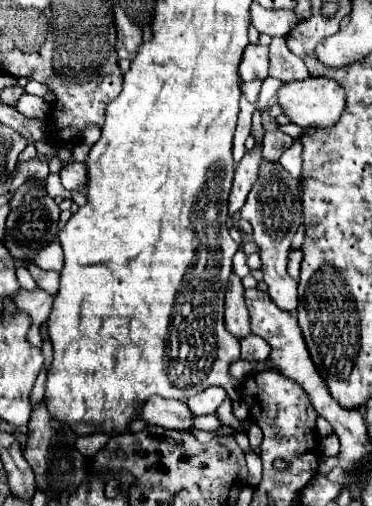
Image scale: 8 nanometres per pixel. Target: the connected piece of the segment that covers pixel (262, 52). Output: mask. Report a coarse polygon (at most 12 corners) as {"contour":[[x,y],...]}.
{"contour":[[250,44],[240,62],[240,78],[268,76],[268,46]]}

